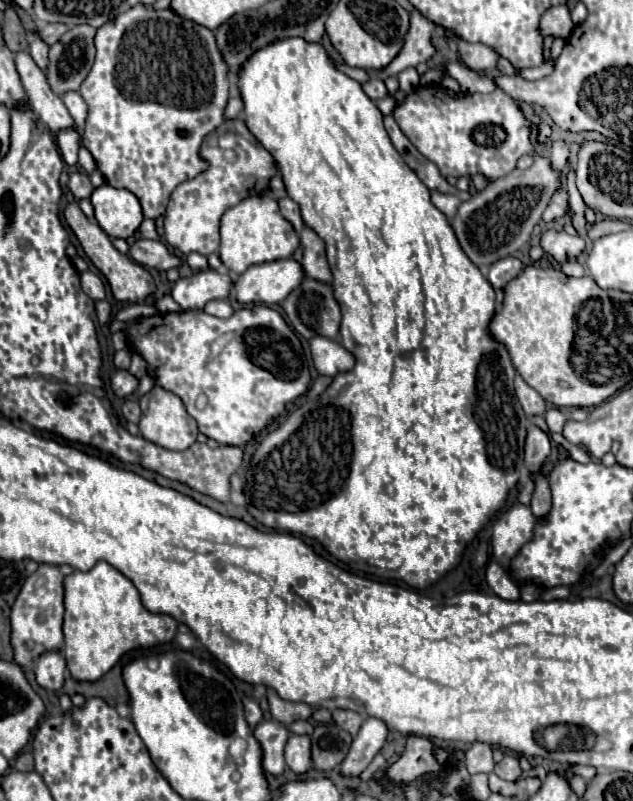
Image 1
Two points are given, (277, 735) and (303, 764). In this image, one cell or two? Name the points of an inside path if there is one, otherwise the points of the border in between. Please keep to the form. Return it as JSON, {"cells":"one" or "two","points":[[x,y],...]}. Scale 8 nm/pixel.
{"cells":"two","points":[[287,768],[284,751],[288,739],[291,735]]}

